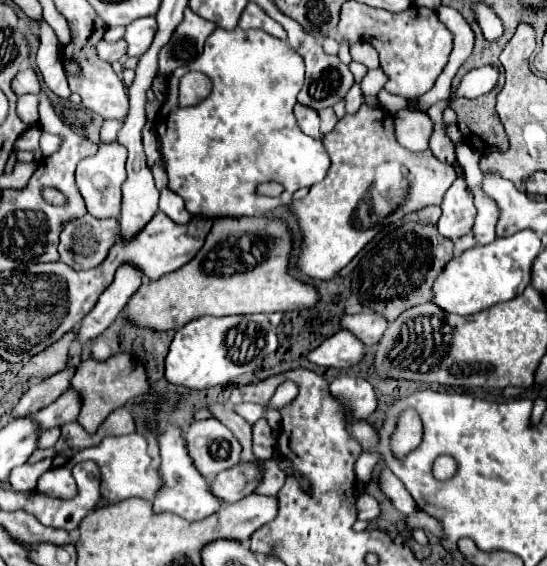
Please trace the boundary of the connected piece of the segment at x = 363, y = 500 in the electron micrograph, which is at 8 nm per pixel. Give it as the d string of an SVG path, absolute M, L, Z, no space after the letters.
M360 495L358 497L358 519L362 519L362 521L374 521L374 519L378 519L380 517L380 505L378 505L378 501L374 499L374 497L370 497L370 495Z

